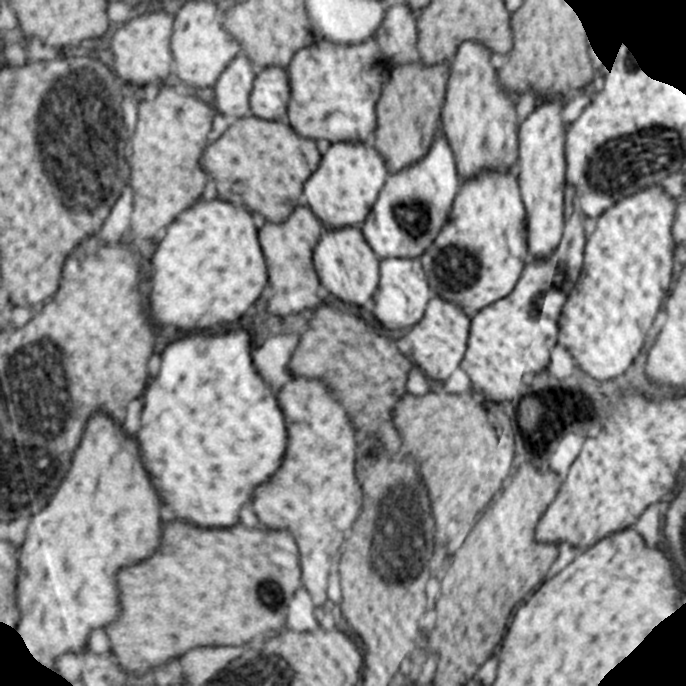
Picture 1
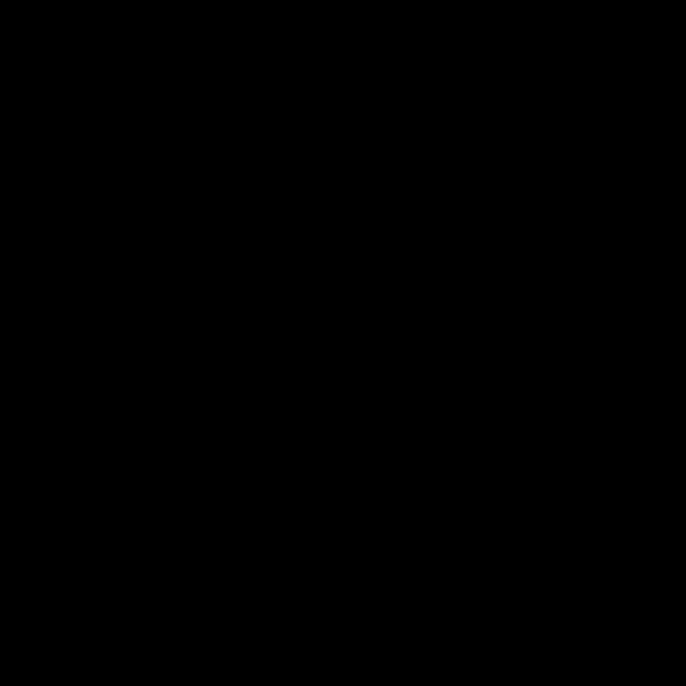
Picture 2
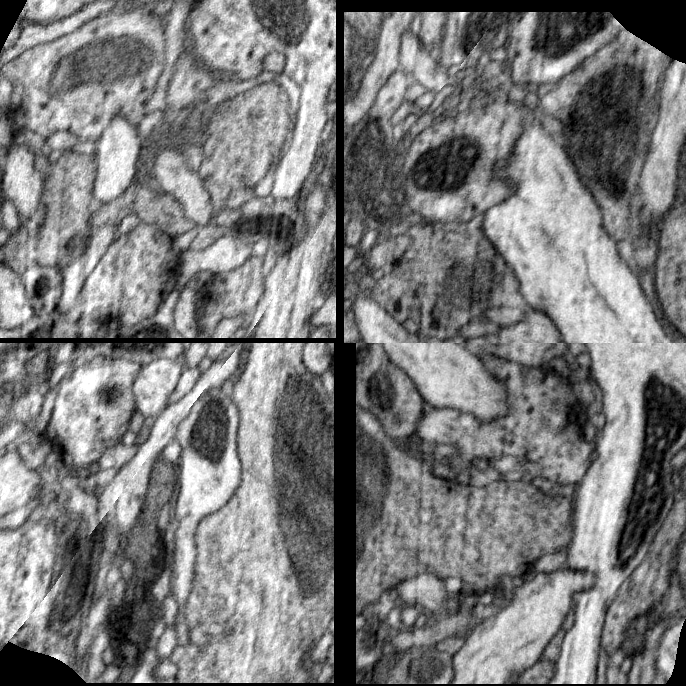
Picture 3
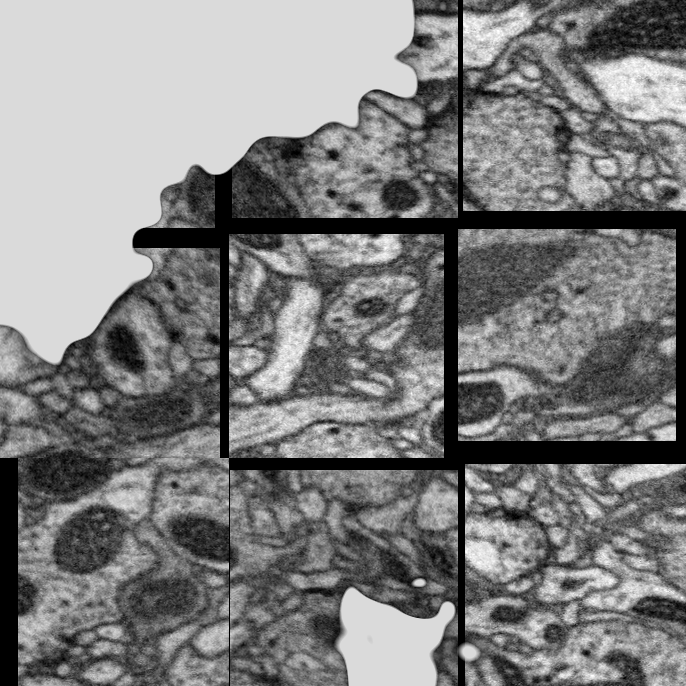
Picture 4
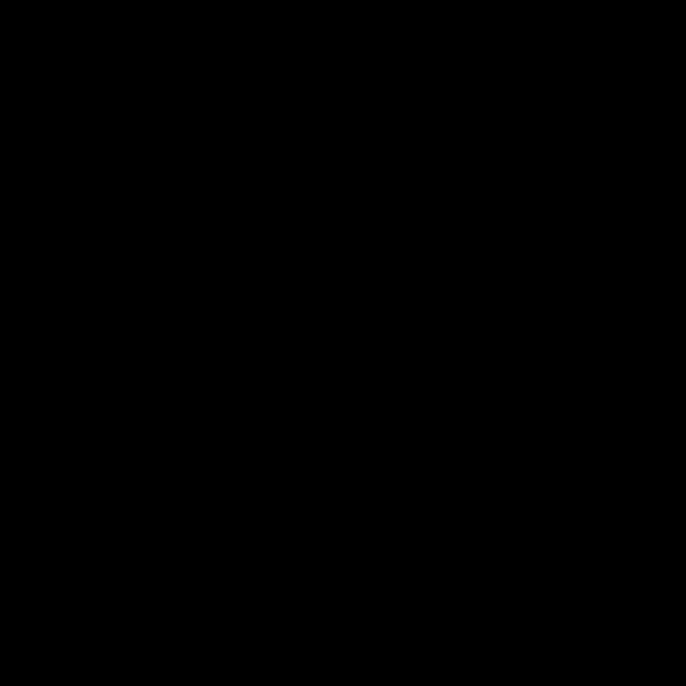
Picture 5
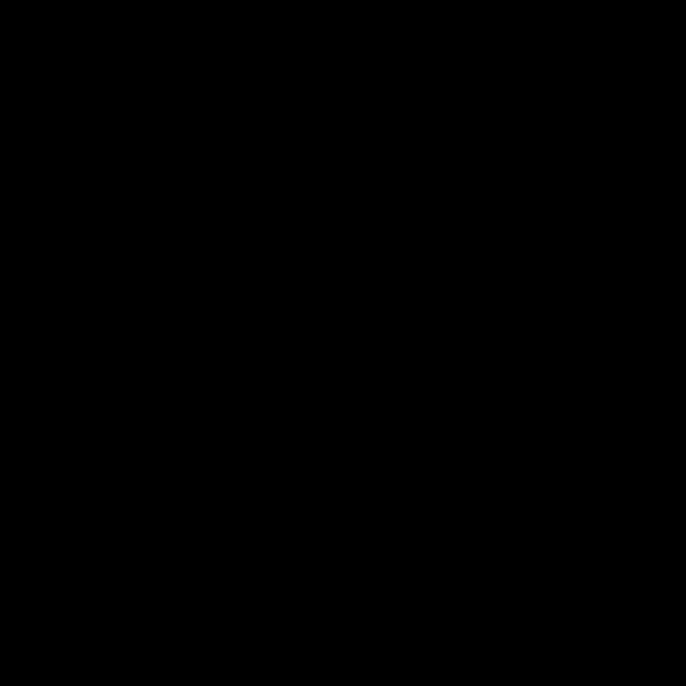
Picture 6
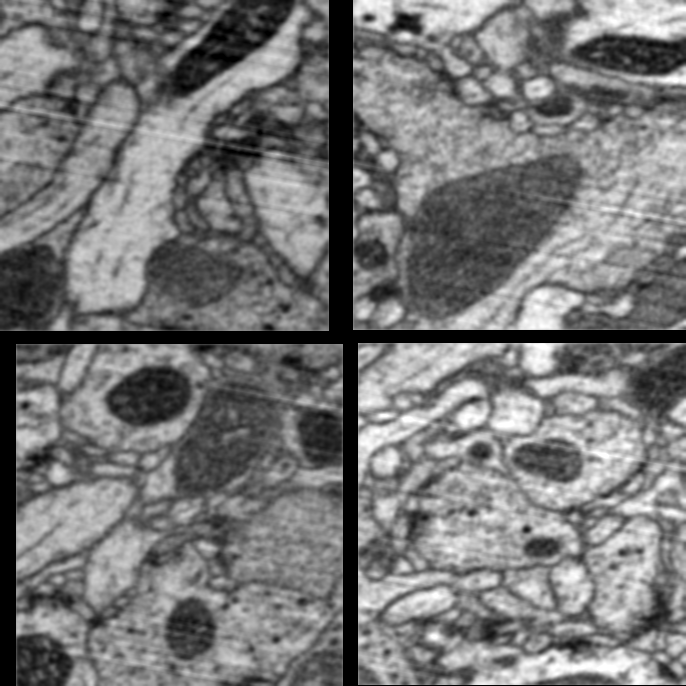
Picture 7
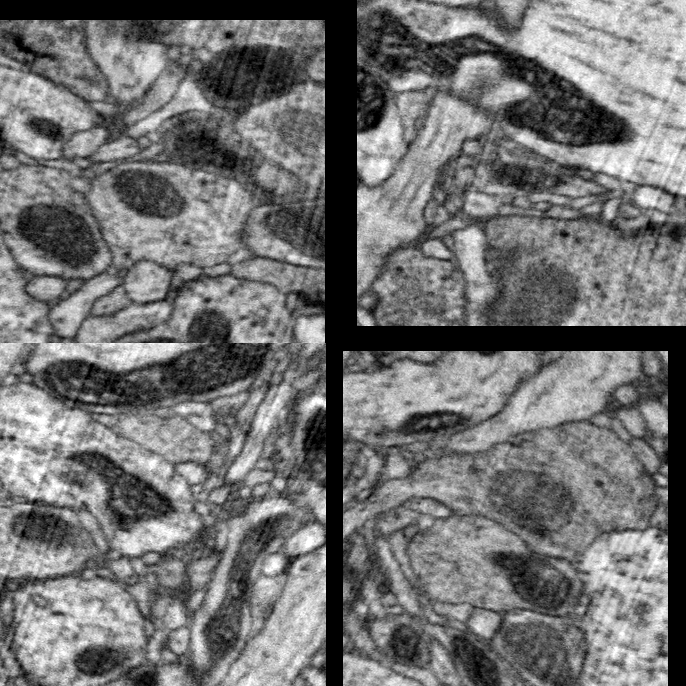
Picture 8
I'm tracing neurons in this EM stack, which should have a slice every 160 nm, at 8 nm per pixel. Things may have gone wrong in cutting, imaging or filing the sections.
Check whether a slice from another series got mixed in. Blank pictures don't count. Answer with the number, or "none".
1

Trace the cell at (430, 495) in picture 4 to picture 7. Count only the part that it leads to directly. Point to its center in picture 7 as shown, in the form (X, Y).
(516, 410)

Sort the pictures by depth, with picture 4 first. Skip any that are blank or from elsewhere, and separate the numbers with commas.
4, 3, 7, 8

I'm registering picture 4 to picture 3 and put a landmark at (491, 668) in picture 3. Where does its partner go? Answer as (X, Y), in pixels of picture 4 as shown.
(622, 74)

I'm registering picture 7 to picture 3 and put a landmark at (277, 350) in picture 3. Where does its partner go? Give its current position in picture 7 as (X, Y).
(425, 364)

